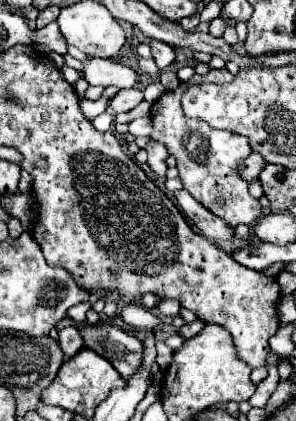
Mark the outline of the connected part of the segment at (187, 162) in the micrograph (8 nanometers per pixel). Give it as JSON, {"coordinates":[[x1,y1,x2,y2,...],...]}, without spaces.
{"coordinates":[[227,69,210,70,208,74,200,76,194,74,188,82,180,82,176,90,164,92,154,104,152,104,152,134,150,138,164,144,166,150,176,158,178,170,180,170,180,180,184,182,184,188,212,214,220,216,226,220,232,228,238,224,254,224,262,216,262,206,258,200,254,200,248,194,248,184,242,182,238,176,238,162,246,158,252,148,246,142,244,136,234,134,230,130,216,130,208,126,202,120,192,120,180,114,180,90,188,84,204,84,204,82,232,82,234,76]]}

